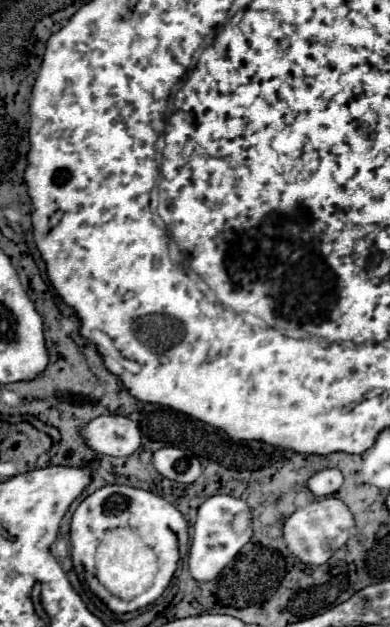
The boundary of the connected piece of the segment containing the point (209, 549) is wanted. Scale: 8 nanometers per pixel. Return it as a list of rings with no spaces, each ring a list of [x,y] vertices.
[[[211,496],[199,506],[193,542],[189,550],[189,570],[197,582],[209,582],[221,574],[221,570],[239,554],[239,550],[251,538],[251,510],[235,496]]]

